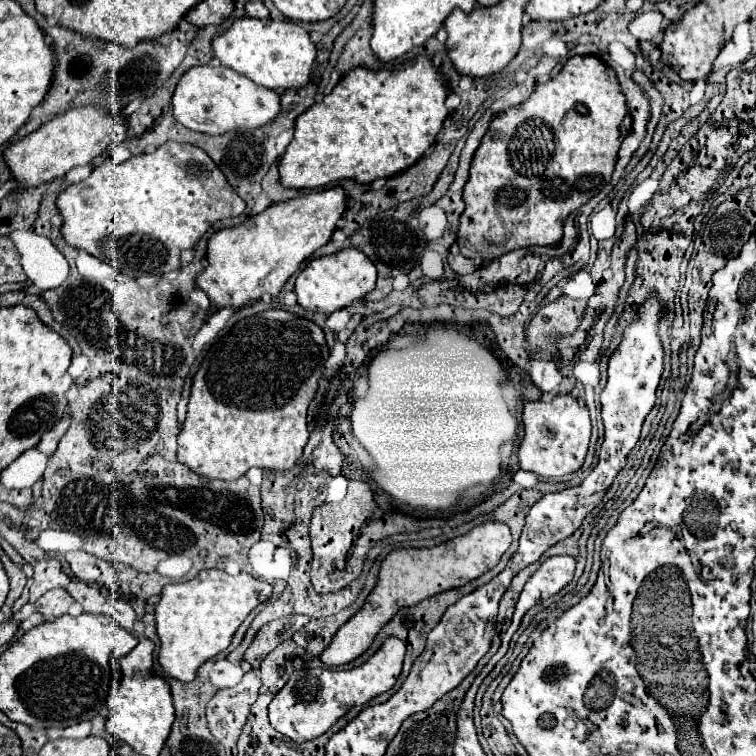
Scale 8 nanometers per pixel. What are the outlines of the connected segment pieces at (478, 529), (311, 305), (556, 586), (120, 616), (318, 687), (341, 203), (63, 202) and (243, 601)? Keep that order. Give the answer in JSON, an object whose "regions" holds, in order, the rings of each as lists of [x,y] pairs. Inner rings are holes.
{"regions":[[[[491,520],[475,526],[463,536],[457,536],[453,540],[447,540],[439,546],[431,548],[397,548],[391,550],[379,564],[377,584],[373,592],[367,596],[363,608],[353,614],[331,638],[331,644],[319,654],[319,660],[325,666],[341,666],[349,664],[357,656],[361,656],[373,642],[375,634],[387,624],[399,608],[419,604],[421,600],[435,596],[443,590],[463,586],[471,582],[473,578],[481,576],[483,572],[491,570],[503,556],[503,552],[511,544],[511,532],[509,526]]],[[[345,248],[331,256],[315,258],[303,268],[303,272],[295,280],[297,304],[309,312],[331,314],[335,310],[347,308],[349,304],[371,292],[375,288],[375,278],[377,278],[377,270],[371,264],[371,260],[361,250]]],[[[549,558],[537,568],[537,572],[531,576],[531,580],[523,586],[519,600],[515,604],[511,626],[503,634],[505,648],[507,648],[507,642],[511,640],[513,632],[517,630],[523,614],[537,602],[547,600],[549,596],[559,592],[563,586],[567,586],[573,580],[573,572],[575,572],[575,558]]],[[[107,598],[103,612],[107,616],[111,616],[119,626],[123,626],[125,630],[135,634],[135,620],[137,620],[137,616],[135,616],[135,610],[127,602],[123,602],[119,598]]],[[[389,636],[381,648],[367,658],[357,668],[351,670],[329,670],[329,668],[305,668],[293,672],[287,684],[277,692],[269,704],[271,726],[293,742],[307,742],[323,732],[327,732],[349,708],[367,704],[371,698],[393,688],[397,676],[401,674],[401,664],[405,656],[405,644]]],[[[335,186],[271,204],[239,226],[215,232],[207,244],[207,268],[195,280],[197,288],[209,296],[213,310],[239,310],[259,300],[265,292],[277,296],[299,264],[329,242],[337,230],[337,220],[345,212],[345,202],[345,190]]],[[[171,140],[151,154],[139,154],[121,164],[105,160],[101,166],[95,166],[89,178],[67,186],[57,196],[57,210],[63,216],[61,234],[67,244],[93,254],[131,278],[139,278],[143,274],[161,276],[163,272],[179,270],[181,250],[193,248],[213,222],[243,214],[245,202],[233,192],[225,174],[201,148]]],[[[201,570],[193,580],[167,584],[161,590],[161,598],[155,606],[155,624],[157,636],[161,640],[159,648],[159,664],[163,674],[173,676],[181,682],[191,682],[195,678],[197,668],[223,652],[247,618],[247,614],[269,600],[273,586],[253,578],[247,572],[239,572],[237,576],[227,574],[225,570]]]]}

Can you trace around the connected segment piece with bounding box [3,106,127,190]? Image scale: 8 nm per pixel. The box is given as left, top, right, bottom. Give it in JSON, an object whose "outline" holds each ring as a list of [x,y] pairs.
{"outline":[[[81,106],[67,110],[61,116],[55,116],[53,120],[49,120],[23,140],[13,142],[5,150],[3,158],[11,170],[11,178],[19,184],[19,190],[29,190],[65,176],[75,166],[89,164],[95,156],[105,152],[107,146],[123,142],[125,138],[127,138],[125,122],[119,116],[113,116],[111,110]]]}

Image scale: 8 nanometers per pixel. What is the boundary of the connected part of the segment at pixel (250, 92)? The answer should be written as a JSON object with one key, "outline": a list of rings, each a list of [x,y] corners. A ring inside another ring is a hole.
{"outline":[[[209,64],[189,68],[189,72],[185,72],[177,82],[171,102],[177,122],[189,130],[205,134],[223,134],[237,128],[259,128],[271,122],[281,110],[279,94],[275,90],[265,88],[231,68]]]}

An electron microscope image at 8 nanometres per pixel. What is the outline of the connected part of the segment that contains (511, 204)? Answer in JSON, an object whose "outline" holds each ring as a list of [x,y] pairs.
{"outline":[[[571,56],[565,66],[561,68],[561,72],[551,78],[549,82],[545,84],[537,84],[535,86],[535,92],[519,106],[513,106],[509,108],[507,112],[501,112],[493,118],[487,134],[483,136],[475,156],[473,156],[473,162],[471,162],[471,170],[469,170],[469,180],[465,184],[465,192],[463,192],[463,200],[465,200],[465,212],[461,214],[461,222],[459,222],[459,232],[457,232],[457,244],[459,244],[459,250],[465,258],[487,258],[487,260],[493,260],[493,258],[499,258],[511,250],[517,250],[517,248],[529,248],[529,246],[555,246],[561,236],[563,236],[563,218],[567,214],[571,214],[573,210],[577,210],[579,206],[583,206],[591,196],[595,196],[609,180],[611,180],[611,174],[613,174],[613,166],[617,162],[617,152],[619,152],[619,146],[623,142],[623,134],[621,134],[621,122],[627,114],[627,102],[625,102],[625,96],[619,88],[619,82],[617,82],[617,76],[615,76],[615,70],[611,66],[607,66],[603,60],[599,60],[597,56]]]}

